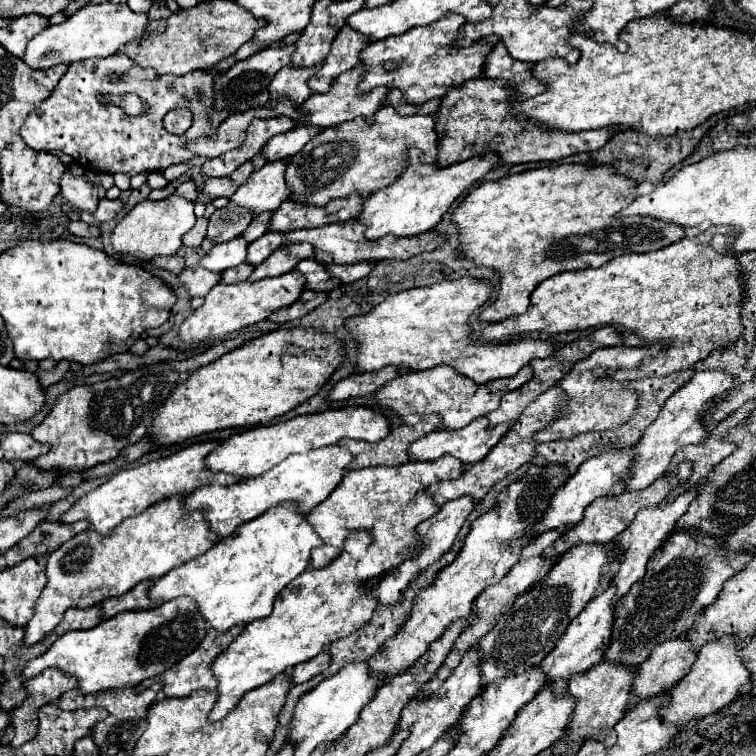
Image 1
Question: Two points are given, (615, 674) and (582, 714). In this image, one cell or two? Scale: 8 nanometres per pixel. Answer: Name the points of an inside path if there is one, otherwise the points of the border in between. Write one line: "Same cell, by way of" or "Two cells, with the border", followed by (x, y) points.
Same cell, by way of (603, 695)

